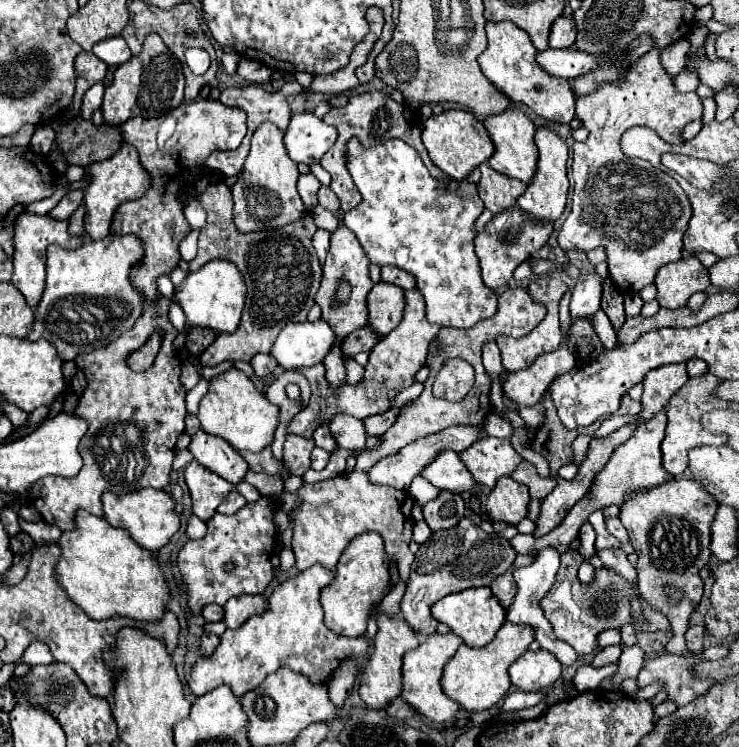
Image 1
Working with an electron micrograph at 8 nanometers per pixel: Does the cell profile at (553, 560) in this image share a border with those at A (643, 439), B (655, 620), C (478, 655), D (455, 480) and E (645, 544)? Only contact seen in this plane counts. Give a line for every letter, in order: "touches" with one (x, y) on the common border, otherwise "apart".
A: touches (545, 546)
B: touches (548, 619)
C: touches (523, 624)
D: apart
E: apart

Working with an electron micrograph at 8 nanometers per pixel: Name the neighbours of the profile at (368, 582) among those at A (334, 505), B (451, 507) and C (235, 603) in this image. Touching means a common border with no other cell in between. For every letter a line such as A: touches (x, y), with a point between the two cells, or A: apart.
A: touches (359, 534)
B: apart
C: apart

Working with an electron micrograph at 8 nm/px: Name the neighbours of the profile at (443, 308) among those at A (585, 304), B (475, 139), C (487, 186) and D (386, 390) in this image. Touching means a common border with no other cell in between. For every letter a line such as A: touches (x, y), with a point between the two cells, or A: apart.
A: apart
B: touches (455, 178)
C: touches (480, 196)
D: touches (425, 309)

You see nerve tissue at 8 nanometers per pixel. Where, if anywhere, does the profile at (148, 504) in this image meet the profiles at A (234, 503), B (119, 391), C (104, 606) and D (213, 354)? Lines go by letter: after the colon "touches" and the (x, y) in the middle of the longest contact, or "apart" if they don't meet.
A: apart
B: touches (126, 493)
C: touches (128, 535)
D: apart

